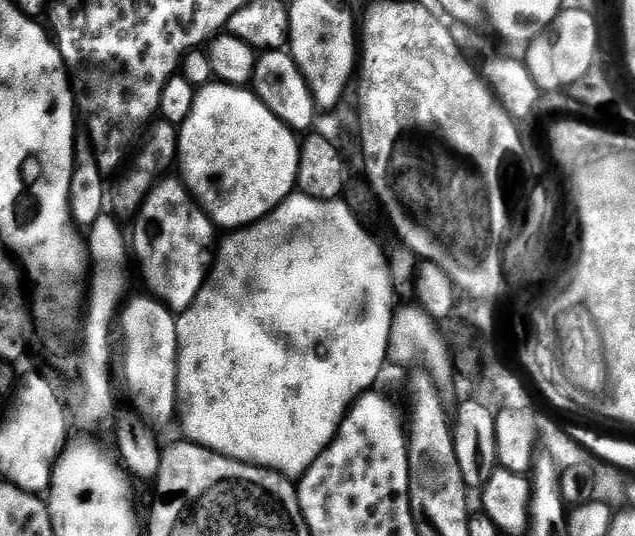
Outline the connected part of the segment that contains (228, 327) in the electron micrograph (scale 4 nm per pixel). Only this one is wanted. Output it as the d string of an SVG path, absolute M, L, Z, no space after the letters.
M294 194L287 197L284 202L278 206L270 216L264 216L258 224L250 224L248 228L233 230L228 233L229 236L225 241L220 241L219 247L215 252L215 259L210 267L209 276L205 279L205 284L199 290L199 294L195 298L195 302L191 302L191 306L185 309L176 317L177 321L177 399L179 401L179 420L181 416L181 428L184 439L191 444L198 444L212 452L223 454L232 460L238 460L244 464L256 464L259 468L271 468L275 472L280 472L282 476L290 478L300 478L304 476L306 470L315 462L315 458L319 458L319 454L323 454L323 450L327 445L337 437L337 432L341 428L343 418L348 414L349 409L353 407L353 403L357 401L366 392L374 387L373 384L381 376L381 371L387 367L389 335L391 334L392 320L395 311L395 295L392 284L392 274L389 273L389 261L387 259L386 249L381 249L377 245L377 240L373 236L369 236L369 232L363 225L357 221L358 213L354 211L348 203L341 200L316 200L310 196L302 196Z

